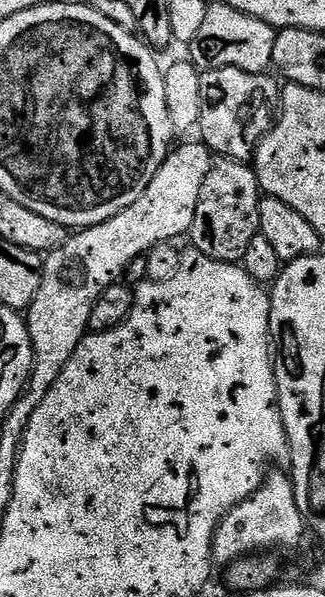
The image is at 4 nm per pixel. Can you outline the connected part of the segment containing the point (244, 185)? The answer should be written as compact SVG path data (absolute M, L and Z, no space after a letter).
M234 158L212 161L209 176L201 184L201 200L197 200L197 216L189 231L189 239L196 251L213 260L242 263L245 248L259 232L259 199L261 191L254 169Z

